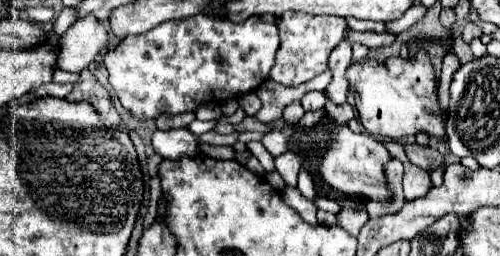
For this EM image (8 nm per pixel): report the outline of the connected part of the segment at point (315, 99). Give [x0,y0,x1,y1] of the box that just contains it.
[301,92,327,112]

